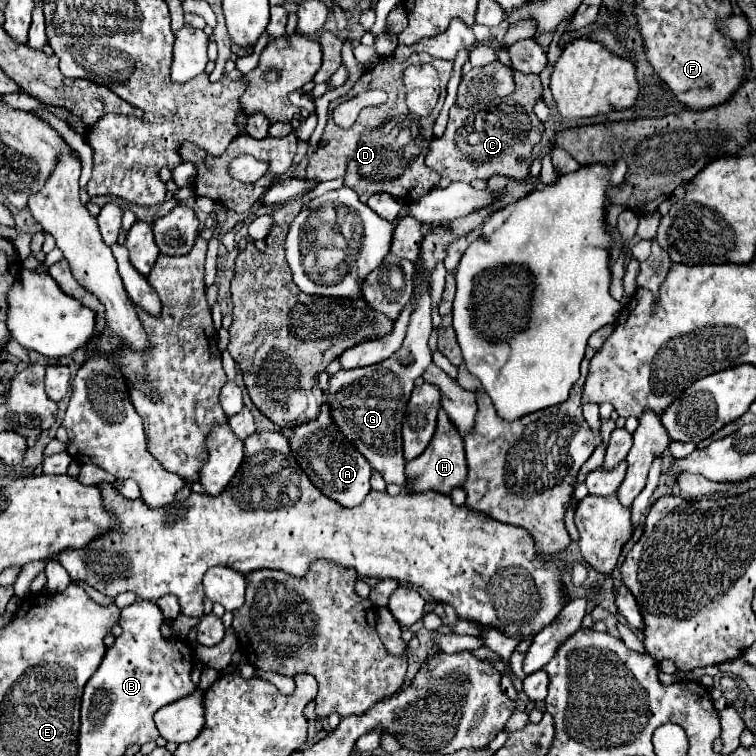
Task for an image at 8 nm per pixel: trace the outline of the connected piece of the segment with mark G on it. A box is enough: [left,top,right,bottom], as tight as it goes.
[327,285,431,487]

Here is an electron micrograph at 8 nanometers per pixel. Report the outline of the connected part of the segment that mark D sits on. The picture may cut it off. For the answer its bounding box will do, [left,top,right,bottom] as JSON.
[307,53,453,203]

